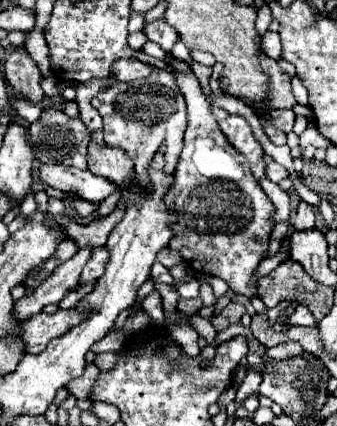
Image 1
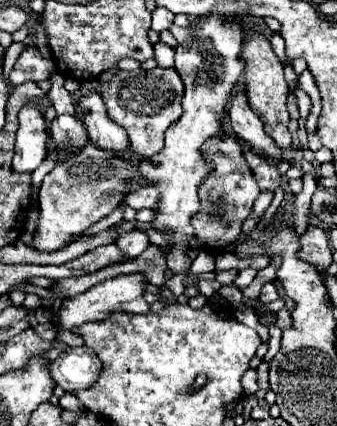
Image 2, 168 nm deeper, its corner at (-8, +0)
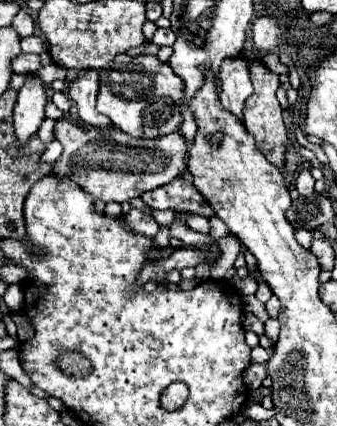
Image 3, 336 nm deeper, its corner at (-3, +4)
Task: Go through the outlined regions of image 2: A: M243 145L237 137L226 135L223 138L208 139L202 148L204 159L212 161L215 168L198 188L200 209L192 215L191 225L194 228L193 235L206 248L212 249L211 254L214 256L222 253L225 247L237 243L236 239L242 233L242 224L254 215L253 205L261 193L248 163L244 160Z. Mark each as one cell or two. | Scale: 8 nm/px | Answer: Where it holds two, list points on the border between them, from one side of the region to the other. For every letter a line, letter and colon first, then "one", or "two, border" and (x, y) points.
A: one

